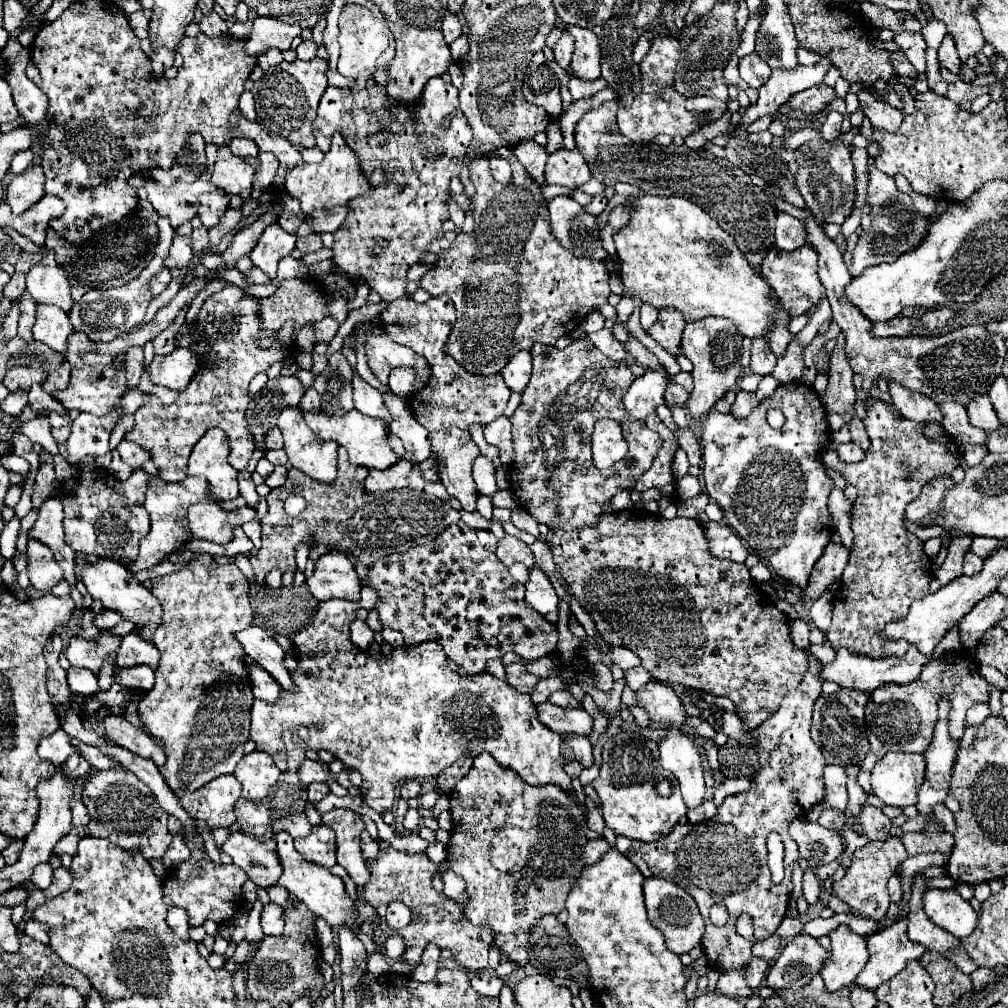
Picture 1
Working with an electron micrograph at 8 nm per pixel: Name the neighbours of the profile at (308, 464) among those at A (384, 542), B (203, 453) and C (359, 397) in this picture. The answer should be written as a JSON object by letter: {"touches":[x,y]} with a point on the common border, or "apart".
{"A":{"touches":[316,480]},"B":"apart","C":"apart"}

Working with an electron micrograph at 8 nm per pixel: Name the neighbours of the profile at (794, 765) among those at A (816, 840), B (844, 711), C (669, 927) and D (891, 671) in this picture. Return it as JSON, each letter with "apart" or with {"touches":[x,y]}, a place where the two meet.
{"A":{"touches":[790,835]},"B":{"touches":[810,732]},"C":{"touches":[690,895]},"D":{"touches":[819,673]}}

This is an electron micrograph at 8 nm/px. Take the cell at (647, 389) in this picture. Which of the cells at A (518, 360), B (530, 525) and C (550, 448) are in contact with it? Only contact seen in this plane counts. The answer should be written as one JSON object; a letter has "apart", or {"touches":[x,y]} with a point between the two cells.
{"A":"apart","B":"apart","C":{"touches":[623,405]}}

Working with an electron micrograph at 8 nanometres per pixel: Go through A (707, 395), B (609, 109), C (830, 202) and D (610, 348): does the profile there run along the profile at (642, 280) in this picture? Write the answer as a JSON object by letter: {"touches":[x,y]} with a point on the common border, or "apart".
{"A":{"touches":[720,317]},"B":{"touches":[713,220]},"C":"apart","D":"apart"}

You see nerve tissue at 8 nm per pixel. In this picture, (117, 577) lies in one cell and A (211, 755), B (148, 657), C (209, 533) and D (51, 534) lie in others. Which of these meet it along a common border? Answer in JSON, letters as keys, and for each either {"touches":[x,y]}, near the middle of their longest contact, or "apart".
{"A":{"touches":[161,613]},"B":{"touches":[142,638]},"C":"apart","D":{"touches":[73,566]}}

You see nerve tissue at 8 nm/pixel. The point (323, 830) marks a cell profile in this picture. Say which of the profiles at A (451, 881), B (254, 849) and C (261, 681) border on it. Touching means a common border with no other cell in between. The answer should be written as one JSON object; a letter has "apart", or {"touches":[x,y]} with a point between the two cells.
{"A":"apart","B":"apart","C":"apart"}

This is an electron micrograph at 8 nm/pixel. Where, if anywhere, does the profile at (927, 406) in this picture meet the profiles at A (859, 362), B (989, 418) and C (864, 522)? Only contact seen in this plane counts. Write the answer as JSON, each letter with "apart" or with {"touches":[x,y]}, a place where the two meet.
{"A":{"touches":[914,390]},"B":"apart","C":{"touches":[905,417]}}

